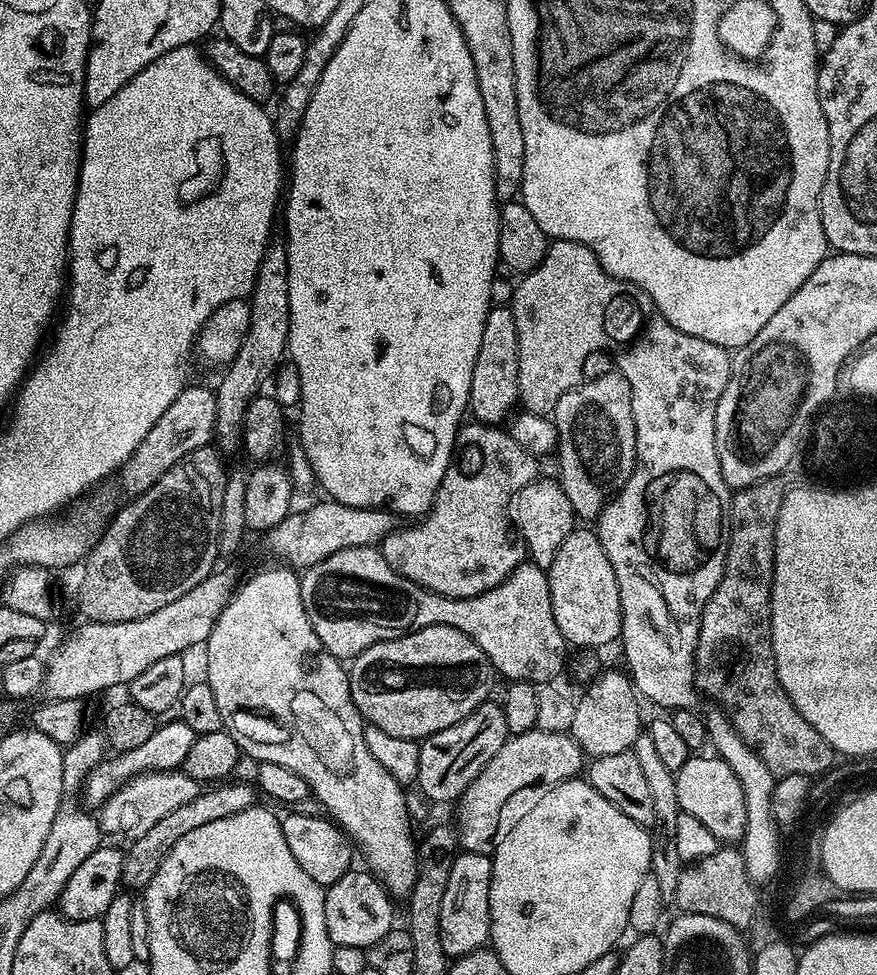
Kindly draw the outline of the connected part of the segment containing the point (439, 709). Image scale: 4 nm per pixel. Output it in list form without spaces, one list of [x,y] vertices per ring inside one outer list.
[[[426,626],[422,630],[418,630],[417,632],[408,632],[404,636],[399,636],[398,638],[394,638],[393,640],[387,640],[386,642],[378,642],[374,646],[370,646],[364,651],[361,656],[355,657],[351,661],[350,671],[348,672],[348,685],[350,686],[350,694],[352,695],[352,701],[354,702],[354,706],[359,710],[361,716],[364,717],[365,721],[368,724],[373,724],[374,726],[378,726],[378,730],[386,730],[386,734],[394,734],[394,738],[406,738],[407,740],[415,740],[417,742],[426,739],[430,734],[438,734],[438,730],[446,730],[446,726],[454,726],[454,722],[462,722],[462,718],[466,718],[468,715],[475,710],[475,708],[479,704],[485,703],[491,697],[492,694],[492,686],[491,682],[486,682],[486,684],[482,684],[478,690],[474,690],[474,692],[470,692],[470,694],[466,694],[466,696],[462,696],[462,700],[466,700],[466,704],[462,702],[462,704],[454,704],[452,700],[456,700],[456,696],[446,696],[446,702],[444,702],[444,698],[440,696],[440,676],[436,676],[436,672],[434,672],[434,678],[436,678],[436,692],[438,692],[438,696],[436,696],[436,706],[430,706],[430,704],[424,704],[424,708],[390,708],[388,704],[386,704],[386,694],[374,694],[374,692],[368,692],[368,678],[372,678],[372,686],[376,686],[376,690],[384,690],[384,692],[406,692],[406,690],[424,690],[424,660],[428,660],[428,662],[450,662],[450,660],[488,660],[486,658],[486,654],[482,651],[481,648],[470,638],[466,638],[466,634],[462,634],[458,630],[454,630],[450,626]]]

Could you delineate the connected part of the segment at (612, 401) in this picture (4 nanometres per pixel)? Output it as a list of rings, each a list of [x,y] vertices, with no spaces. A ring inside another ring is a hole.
[[[619,370],[585,379],[573,392],[558,398],[554,423],[559,436],[558,483],[577,517],[592,522],[632,477],[636,468],[636,427],[630,382]],[[592,520],[592,521],[588,521]]]

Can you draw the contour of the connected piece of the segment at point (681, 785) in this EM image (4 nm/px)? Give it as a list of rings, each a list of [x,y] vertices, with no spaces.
[[[704,754],[691,755],[676,773],[675,790],[681,811],[693,814],[721,843],[741,841],[746,820],[745,794],[741,783],[723,759],[712,754],[700,755]]]

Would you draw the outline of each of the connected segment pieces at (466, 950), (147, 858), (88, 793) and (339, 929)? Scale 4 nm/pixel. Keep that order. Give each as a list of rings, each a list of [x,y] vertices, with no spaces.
[[[460,852],[451,864],[450,879],[442,897],[440,915],[440,937],[445,956],[465,956],[485,947],[489,943],[492,919],[488,916],[490,906],[490,882],[492,881],[492,860],[487,853]]]
[[[220,782],[215,786],[208,786],[201,790],[190,802],[185,802],[183,806],[178,806],[178,810],[170,810],[170,814],[165,814],[155,826],[150,826],[146,834],[142,834],[137,840],[131,841],[124,852],[124,862],[122,868],[122,884],[125,889],[136,888],[143,890],[150,878],[158,874],[158,866],[170,854],[174,842],[178,838],[190,834],[190,830],[198,830],[198,826],[206,826],[206,822],[218,822],[218,818],[230,818],[230,814],[242,814],[242,810],[253,807],[257,803],[258,792],[251,783],[232,784],[233,782]]]
[[[173,718],[169,724],[161,723],[144,745],[137,746],[134,750],[109,755],[109,760],[108,757],[101,759],[86,777],[83,799],[89,805],[99,806],[110,799],[133,776],[142,776],[145,772],[170,772],[179,769],[184,763],[186,754],[190,754],[190,748],[194,746],[196,738],[196,732],[190,730],[190,726],[186,726],[179,718]]]
[[[349,870],[338,882],[327,887],[324,894],[326,930],[335,947],[358,947],[367,950],[374,946],[374,942],[386,938],[386,934],[394,927],[393,897],[371,871],[357,870]]]

